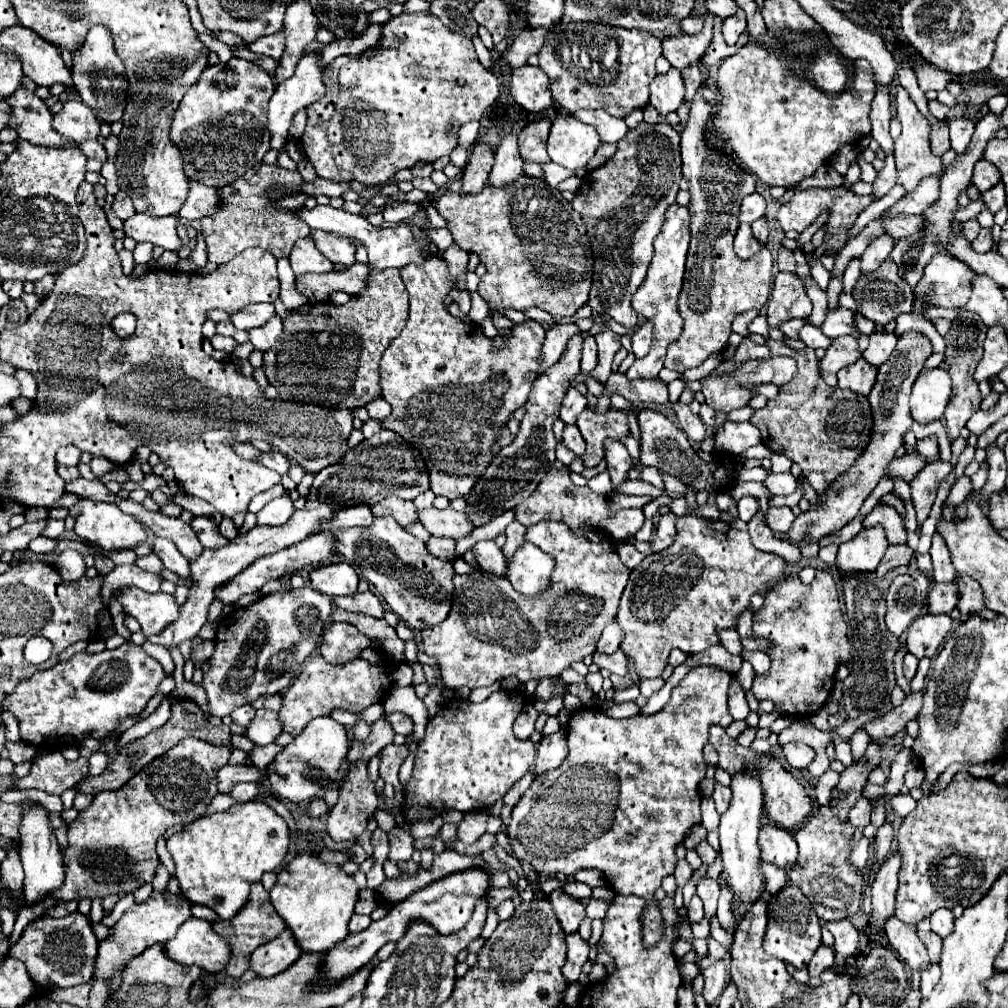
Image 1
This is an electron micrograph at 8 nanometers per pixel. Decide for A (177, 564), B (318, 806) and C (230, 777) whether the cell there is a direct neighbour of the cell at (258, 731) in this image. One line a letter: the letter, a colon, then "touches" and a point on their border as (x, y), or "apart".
A: apart
B: apart
C: apart

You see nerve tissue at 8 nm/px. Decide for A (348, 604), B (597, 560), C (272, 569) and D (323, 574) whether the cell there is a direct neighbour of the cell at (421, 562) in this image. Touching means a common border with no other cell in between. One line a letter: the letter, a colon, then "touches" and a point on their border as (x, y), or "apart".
A: touches (379, 597)
B: touches (449, 610)
C: touches (335, 539)
D: touches (353, 569)

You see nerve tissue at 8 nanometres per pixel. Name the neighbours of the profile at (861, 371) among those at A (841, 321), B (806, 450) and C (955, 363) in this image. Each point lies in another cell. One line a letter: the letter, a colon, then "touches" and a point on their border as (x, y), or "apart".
A: apart
B: touches (853, 391)
C: apart

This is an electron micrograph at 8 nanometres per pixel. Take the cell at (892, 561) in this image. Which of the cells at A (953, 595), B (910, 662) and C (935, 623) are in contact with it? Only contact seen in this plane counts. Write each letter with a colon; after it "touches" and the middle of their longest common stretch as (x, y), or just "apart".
A: apart
B: apart
C: apart

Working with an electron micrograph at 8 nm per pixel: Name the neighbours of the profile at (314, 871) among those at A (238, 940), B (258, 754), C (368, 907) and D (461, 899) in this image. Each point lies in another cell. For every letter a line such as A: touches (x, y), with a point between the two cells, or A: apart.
A: touches (276, 911)
B: apart
C: touches (356, 901)
D: touches (338, 943)

